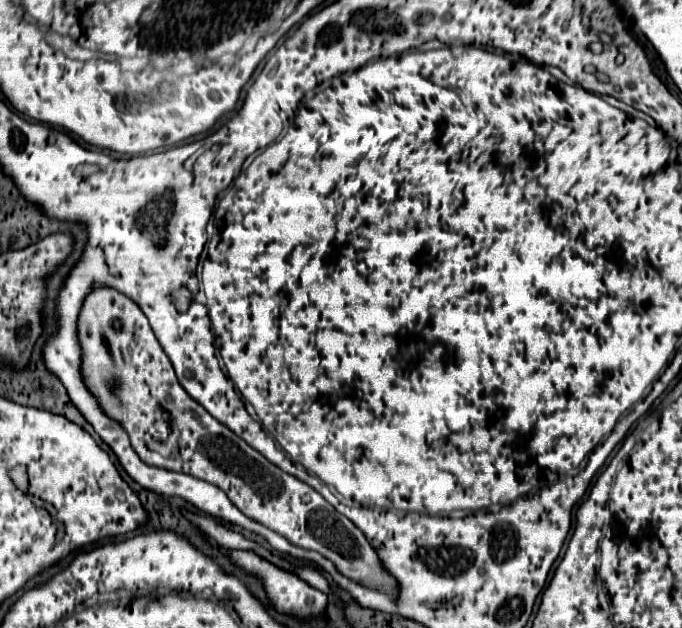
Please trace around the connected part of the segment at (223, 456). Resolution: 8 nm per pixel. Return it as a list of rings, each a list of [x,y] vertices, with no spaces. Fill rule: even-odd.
[[[92,289],[88,293],[88,297],[84,299],[84,305],[80,307],[76,327],[78,327],[78,341],[82,347],[80,373],[84,375],[86,389],[90,389],[90,393],[96,397],[100,409],[104,409],[104,413],[108,413],[110,417],[114,417],[116,423],[122,425],[122,429],[130,437],[132,449],[136,451],[138,457],[142,457],[142,461],[146,465],[186,473],[186,475],[192,475],[196,479],[202,479],[206,483],[220,487],[228,495],[228,499],[248,519],[262,523],[264,527],[272,529],[274,533],[280,533],[284,539],[288,539],[296,547],[322,553],[336,565],[338,573],[342,573],[344,577],[348,577],[368,589],[380,589],[380,593],[388,593],[392,597],[400,595],[398,581],[384,569],[376,549],[372,549],[370,541],[364,537],[364,533],[352,521],[348,521],[348,517],[340,515],[310,485],[306,485],[304,481],[300,481],[300,479],[284,473],[276,465],[272,465],[264,455],[260,455],[256,449],[252,449],[248,443],[244,443],[226,425],[216,421],[200,403],[192,401],[192,397],[188,393],[184,393],[162,345],[156,341],[156,335],[152,333],[152,327],[148,325],[146,315],[130,297],[124,297],[124,293],[116,293],[116,289]],[[106,377],[116,377],[118,385],[122,385],[122,387],[118,387],[120,391],[108,391],[104,385]],[[168,395],[172,397],[172,403],[166,401]],[[174,435],[178,439],[176,439],[176,447],[172,449],[170,441],[174,443],[174,439],[172,439]]]

